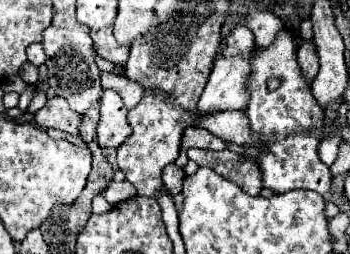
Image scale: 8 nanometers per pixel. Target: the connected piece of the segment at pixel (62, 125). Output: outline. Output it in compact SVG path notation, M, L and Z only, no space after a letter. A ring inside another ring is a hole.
M51 98L37 114L35 114L35 122L41 128L55 128L55 130L63 130L69 132L73 136L79 136L79 124L81 124L81 116L77 112L73 112L67 104L67 100L63 98Z

